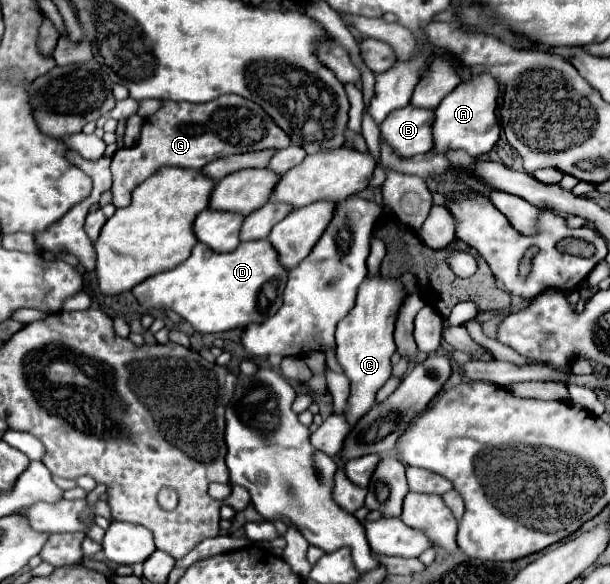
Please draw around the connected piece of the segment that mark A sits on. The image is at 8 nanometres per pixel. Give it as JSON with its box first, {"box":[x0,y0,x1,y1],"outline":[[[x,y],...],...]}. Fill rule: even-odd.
{"box":[433,74,501,156],"outline":[[[477,74],[471,80],[461,82],[453,92],[449,92],[443,102],[435,110],[433,136],[435,136],[435,152],[447,150],[465,150],[471,156],[481,156],[489,152],[499,140],[501,126],[495,116],[497,108],[499,82],[491,74]]]}

